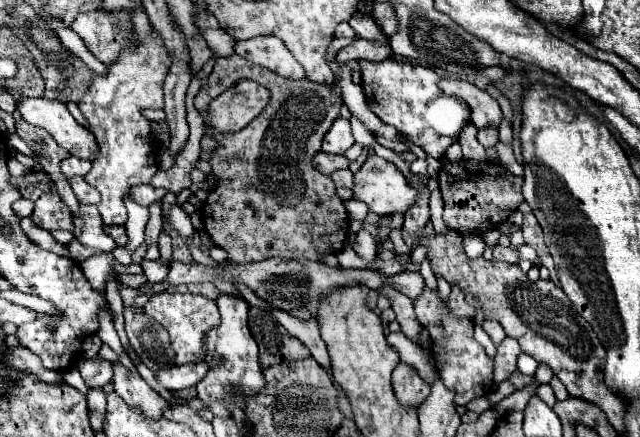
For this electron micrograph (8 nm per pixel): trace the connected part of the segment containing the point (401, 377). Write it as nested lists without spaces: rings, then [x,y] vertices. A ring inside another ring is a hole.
[[[398,364],[392,372],[392,388],[398,402],[406,408],[418,408],[430,394],[430,386],[406,364]]]

